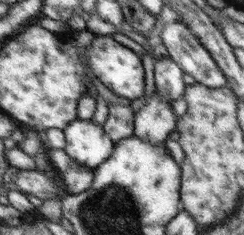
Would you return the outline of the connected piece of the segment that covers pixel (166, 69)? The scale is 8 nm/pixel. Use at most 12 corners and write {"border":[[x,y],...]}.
{"border":[[169,56],[154,62],[157,94],[183,98],[184,72]]}

